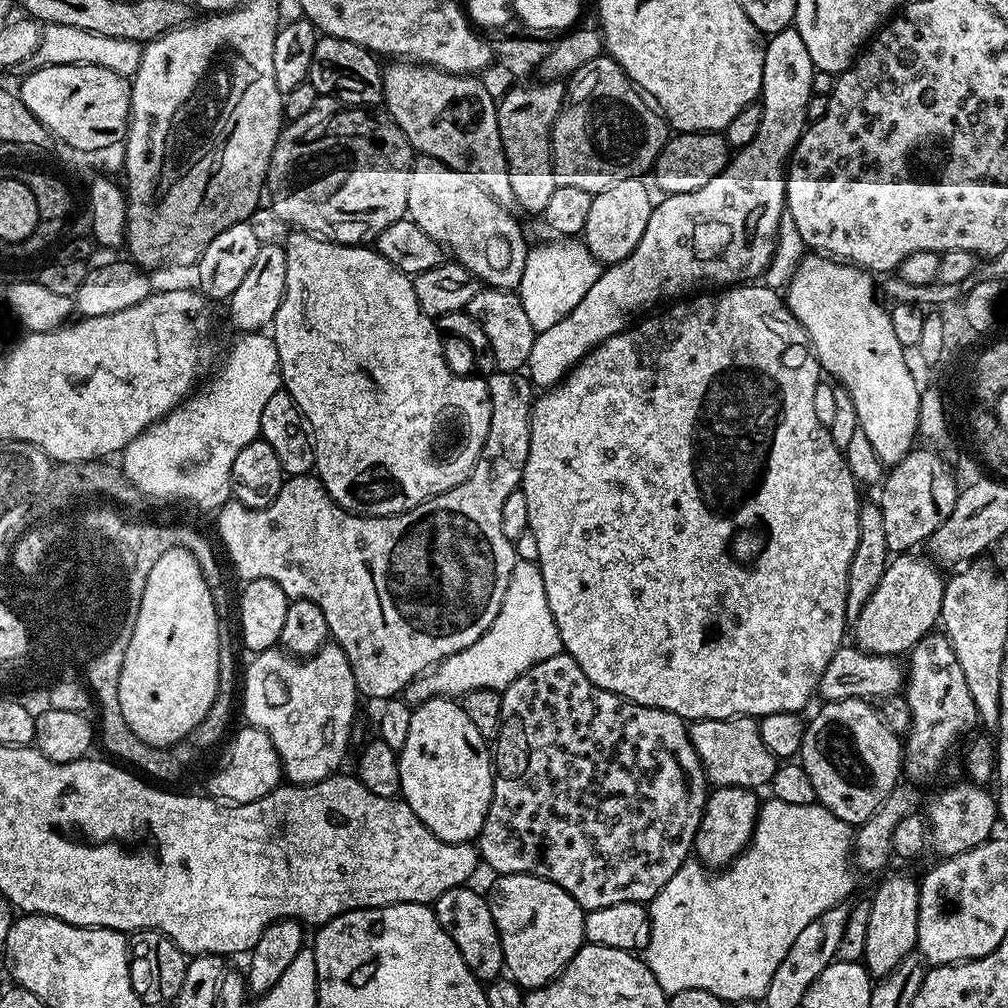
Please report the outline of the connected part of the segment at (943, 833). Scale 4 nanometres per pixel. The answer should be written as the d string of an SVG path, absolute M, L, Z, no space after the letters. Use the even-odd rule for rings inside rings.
M967 782L968 784L952 784L949 786L949 788L944 788L941 790L941 792L936 792L933 794L932 797L929 798L927 797L926 800L926 808L928 804L928 812L926 811L926 819L928 821L928 834L930 837L930 848L931 851L934 853L935 851L937 852L937 857L940 858L947 858L950 856L957 856L958 854L962 854L966 850L970 850L974 846L978 846L979 844L984 844L986 843L987 840L993 839L994 833L992 832L995 830L995 828L998 828L998 813L996 810L996 797L993 795L991 791L988 792L986 789L987 787L981 786L979 783L976 782Z

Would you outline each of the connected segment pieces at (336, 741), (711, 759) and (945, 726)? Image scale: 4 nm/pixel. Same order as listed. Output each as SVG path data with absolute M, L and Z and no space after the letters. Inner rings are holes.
M329 642L317 652L297 658L279 647L251 657L248 669L242 672L242 700L244 716L251 727L262 730L274 742L278 750L280 767L287 783L292 786L313 784L341 771L340 763L348 752L348 739L352 736L352 723L356 720L358 693L354 674L346 654L334 642Z
M731 716L725 720L693 720L688 729L694 750L704 767L704 775L708 777L709 785L717 788L726 786L738 786L739 788L751 788L760 790L760 787L771 785L772 776L776 773L778 761L774 754L766 748L762 742L762 734L757 717Z
M929 634L912 647L906 660L906 695L912 725L902 744L902 772L907 779L909 776L912 780L924 780L943 770L952 747L978 724L974 699L966 686L966 675L947 636Z

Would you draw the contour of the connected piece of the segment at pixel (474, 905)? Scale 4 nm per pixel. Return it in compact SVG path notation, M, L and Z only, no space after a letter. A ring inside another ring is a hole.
M461 886L446 890L434 902L436 921L454 938L454 946L462 954L466 966L482 982L491 982L505 971L504 951L498 934L498 926L494 926L494 914L490 914L485 893L475 892L472 886Z

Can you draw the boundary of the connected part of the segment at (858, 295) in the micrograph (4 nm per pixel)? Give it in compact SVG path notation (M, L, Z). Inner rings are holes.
M827 254L805 255L791 273L792 281L788 284L788 292L786 291L786 303L794 318L798 318L798 322L806 330L808 342L812 345L821 369L827 375L829 372L833 376L831 379L850 394L860 429L866 434L866 438L870 438L870 446L874 446L874 452L885 466L891 466L906 458L906 454L917 443L922 388L921 385L916 385L916 380L908 369L908 360L904 357L907 356L906 349L900 345L898 338L894 338L894 326L890 322L888 308L876 301L878 288L872 285L872 274L871 271L857 268L855 264Z

